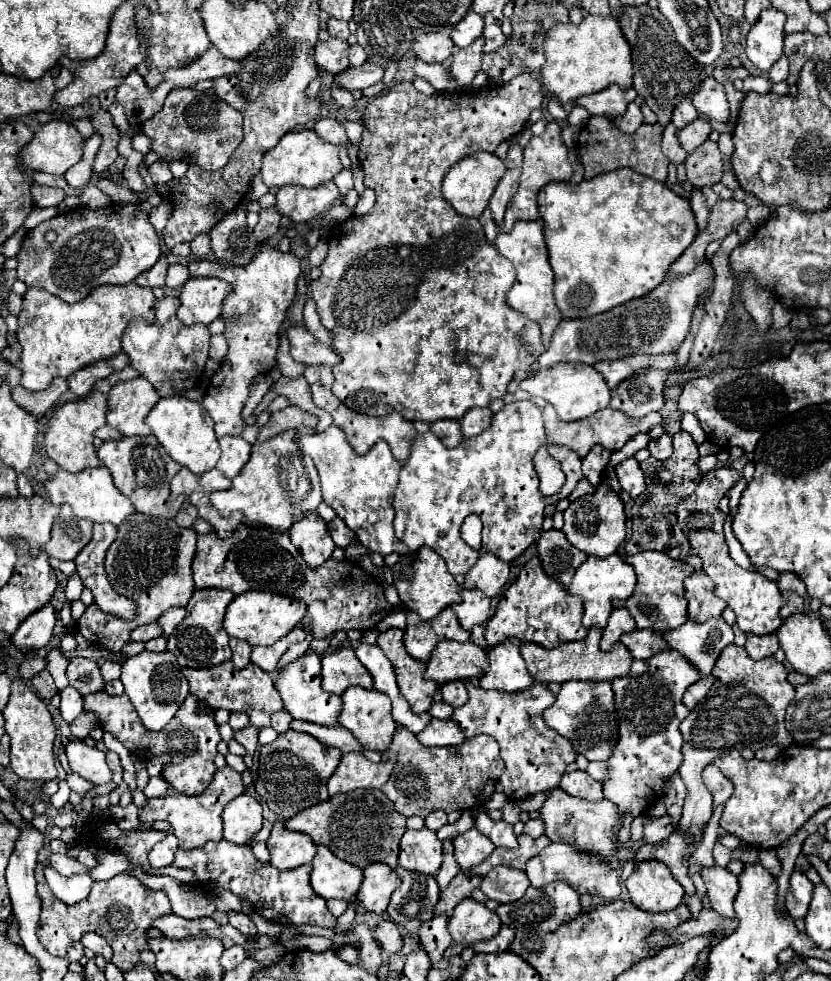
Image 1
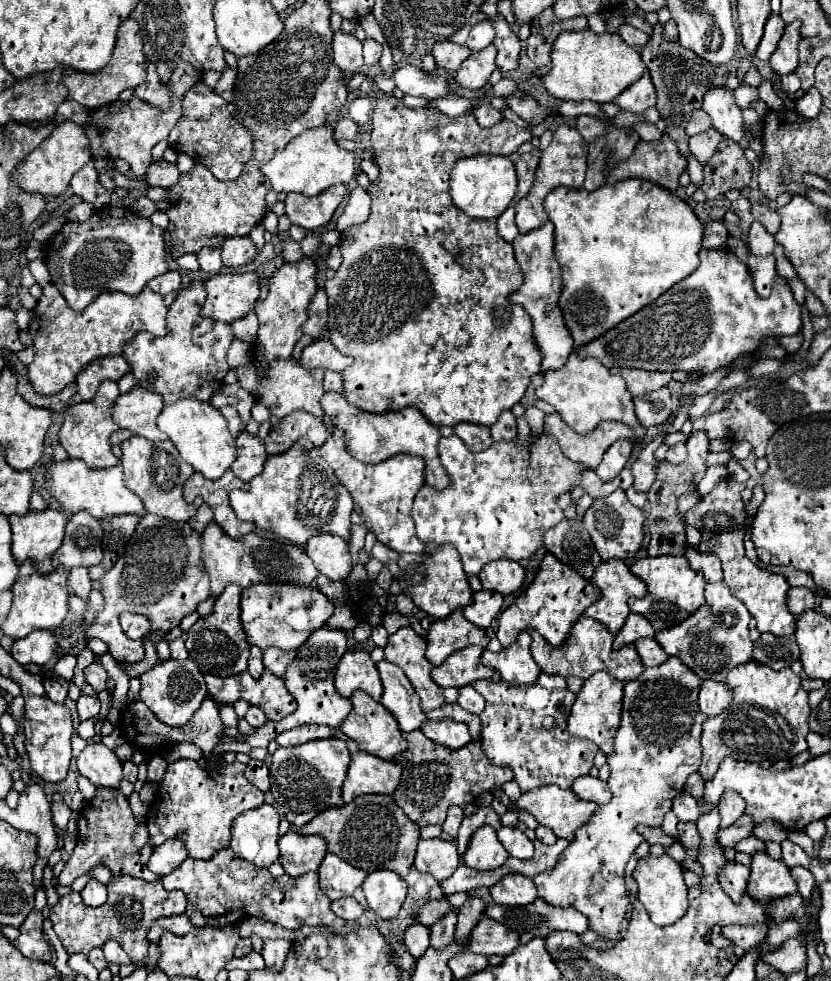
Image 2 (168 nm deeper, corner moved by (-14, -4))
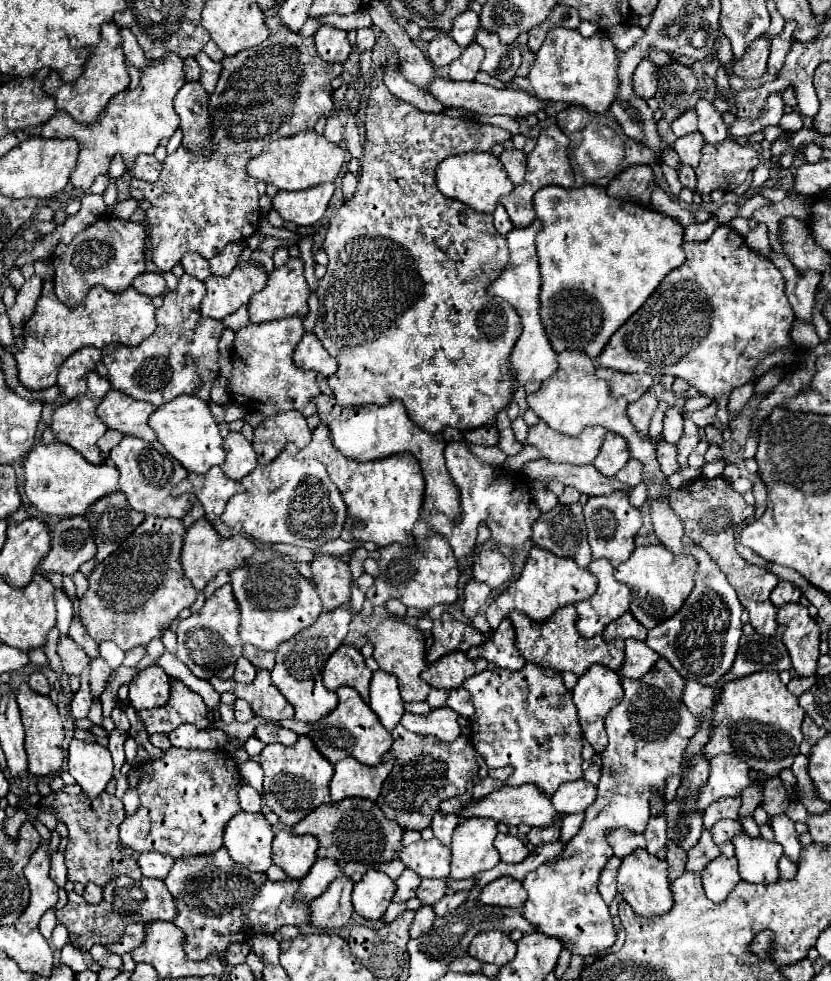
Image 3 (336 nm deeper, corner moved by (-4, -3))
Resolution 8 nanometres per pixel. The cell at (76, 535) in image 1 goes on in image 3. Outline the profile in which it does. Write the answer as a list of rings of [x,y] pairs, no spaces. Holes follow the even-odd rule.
[[[84,516],[62,518],[52,530],[52,548],[42,560],[42,570],[72,576],[80,564],[94,558],[96,544],[90,534],[88,520]]]

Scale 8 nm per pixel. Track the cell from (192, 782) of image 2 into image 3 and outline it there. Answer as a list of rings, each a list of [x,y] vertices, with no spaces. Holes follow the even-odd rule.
[[[170,748],[158,760],[146,760],[138,766],[138,796],[140,808],[124,818],[120,824],[120,840],[138,852],[156,850],[160,854],[168,854],[172,858],[196,856],[196,854],[212,854],[222,846],[222,834],[228,820],[240,812],[238,804],[238,784],[240,774],[236,762],[224,752],[224,748],[216,750],[180,750]]]

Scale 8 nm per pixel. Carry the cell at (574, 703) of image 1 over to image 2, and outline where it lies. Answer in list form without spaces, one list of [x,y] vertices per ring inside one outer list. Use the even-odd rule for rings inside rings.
[[[598,671],[590,679],[586,679],[568,715],[568,733],[572,733],[572,737],[578,737],[578,739],[590,739],[598,745],[600,751],[604,751],[606,755],[612,755],[614,735],[620,727],[622,689],[624,689],[624,683],[610,677],[610,673],[606,671]]]

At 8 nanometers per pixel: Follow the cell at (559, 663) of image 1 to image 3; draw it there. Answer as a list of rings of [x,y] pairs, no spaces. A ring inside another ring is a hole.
[[[560,606],[548,620],[544,622],[534,622],[530,620],[524,612],[512,610],[508,612],[508,618],[512,620],[512,626],[516,630],[516,646],[524,660],[542,664],[544,668],[552,668],[556,672],[570,670],[576,676],[582,676],[592,664],[604,664],[612,670],[618,670],[622,660],[624,660],[624,640],[622,638],[612,638],[604,640],[602,636],[596,638],[584,638],[578,634],[574,626],[574,606]]]

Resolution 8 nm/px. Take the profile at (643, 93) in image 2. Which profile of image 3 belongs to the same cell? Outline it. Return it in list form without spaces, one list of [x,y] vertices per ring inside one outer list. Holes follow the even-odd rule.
[[[644,60],[634,72],[634,90],[644,100],[650,100],[656,94],[656,84],[658,84],[658,68],[650,60]]]

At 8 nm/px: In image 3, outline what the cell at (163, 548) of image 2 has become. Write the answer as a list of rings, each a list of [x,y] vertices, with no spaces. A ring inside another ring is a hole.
[[[148,516],[140,528],[106,560],[102,560],[94,572],[88,576],[90,588],[80,598],[80,616],[90,632],[90,636],[100,644],[104,640],[116,642],[124,652],[128,652],[134,646],[146,646],[150,640],[160,638],[162,632],[170,626],[170,622],[184,610],[190,608],[196,600],[196,590],[184,576],[184,570],[180,568],[180,550],[182,550],[182,538],[186,528],[176,518],[156,518]]]

